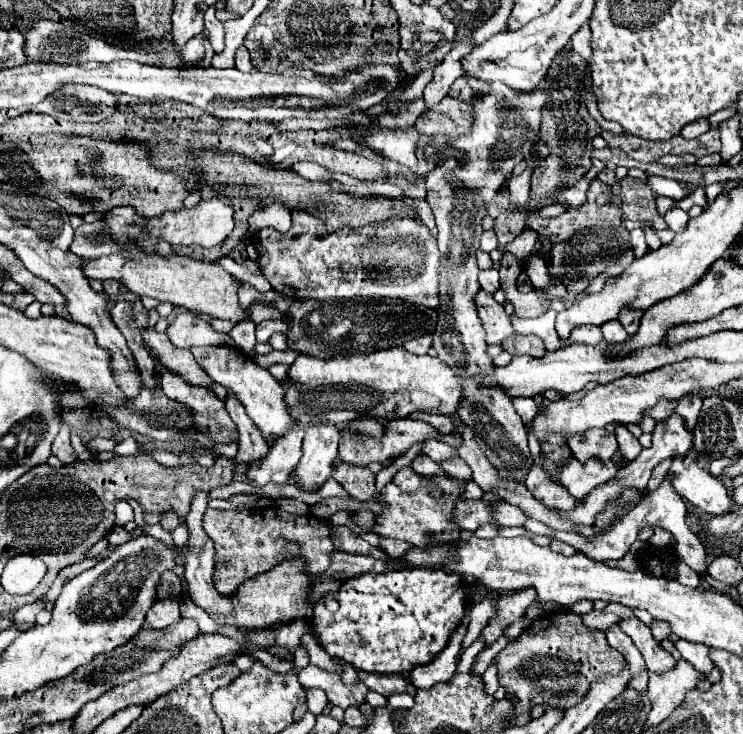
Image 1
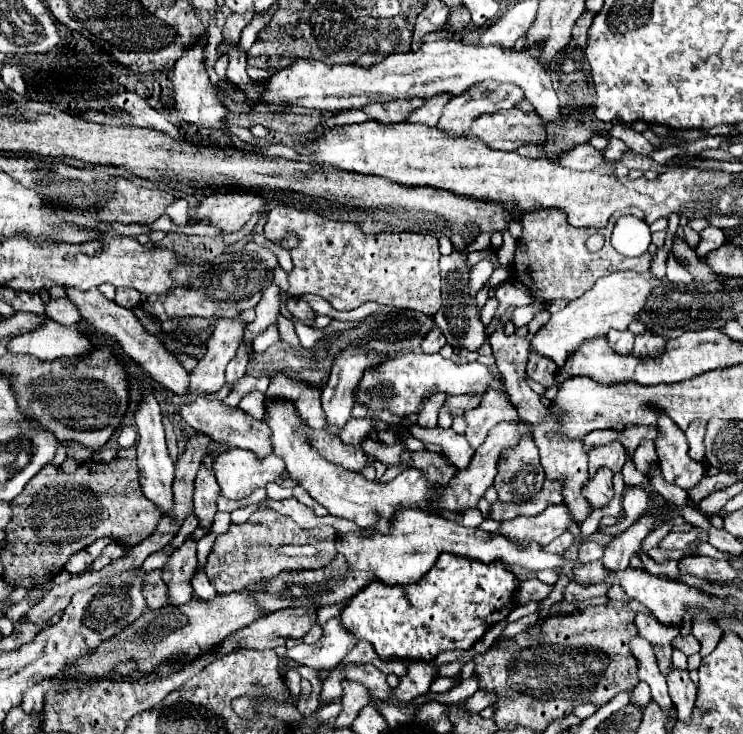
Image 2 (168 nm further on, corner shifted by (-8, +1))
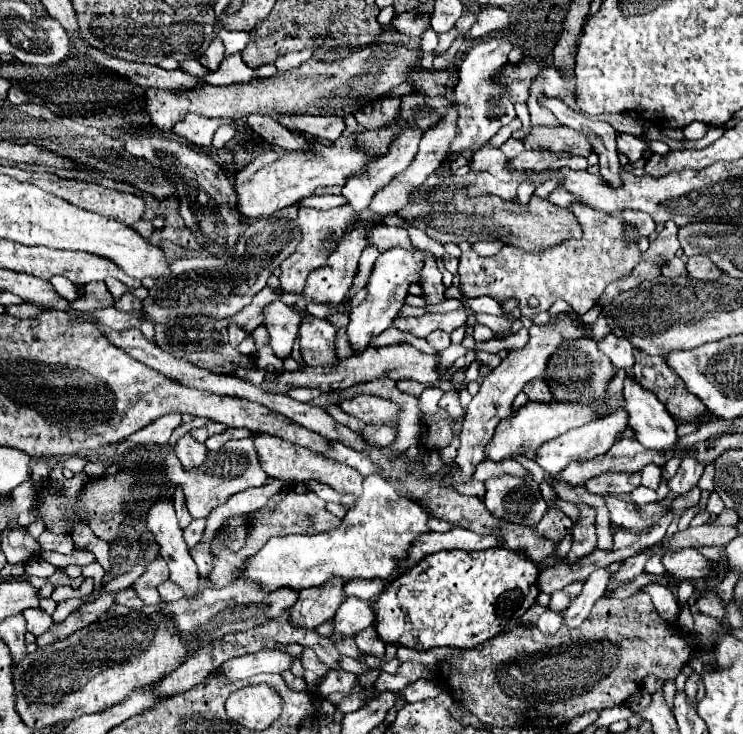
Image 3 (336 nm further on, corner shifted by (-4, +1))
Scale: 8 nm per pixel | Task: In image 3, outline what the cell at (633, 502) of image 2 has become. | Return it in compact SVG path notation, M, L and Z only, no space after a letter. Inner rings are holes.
M576 582L576 584L570 584L562 590L556 590L552 592L550 596L550 604L548 604L548 610L552 612L564 612L568 608L568 604L582 592L582 582Z

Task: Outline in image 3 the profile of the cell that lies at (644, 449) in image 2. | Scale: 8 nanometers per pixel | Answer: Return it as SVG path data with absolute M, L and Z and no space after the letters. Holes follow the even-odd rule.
M638 486L638 488L630 494L630 498L632 498L634 504L652 504L652 502L656 500L656 492L650 490L650 488L646 488L646 486Z

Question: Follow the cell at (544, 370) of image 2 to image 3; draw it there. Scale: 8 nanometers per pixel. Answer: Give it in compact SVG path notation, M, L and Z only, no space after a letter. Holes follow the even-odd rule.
M532 380L530 384L526 384L524 394L530 398L530 402L550 402L552 400L552 392L544 380Z

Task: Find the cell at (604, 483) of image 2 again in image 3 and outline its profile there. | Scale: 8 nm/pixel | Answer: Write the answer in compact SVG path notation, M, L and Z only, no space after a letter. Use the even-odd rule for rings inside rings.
M608 494L608 496L604 496L604 500L606 500L606 506L610 510L610 520L614 526L620 526L620 528L626 528L632 532L646 532L660 520L660 516L642 518L636 504L630 500L624 500L620 496Z

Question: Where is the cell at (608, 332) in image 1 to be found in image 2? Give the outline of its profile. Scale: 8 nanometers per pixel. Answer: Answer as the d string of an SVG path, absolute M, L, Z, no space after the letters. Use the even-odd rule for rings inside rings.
M614 330L614 332L608 332L608 342L610 342L610 346L616 350L616 352L620 352L620 354L626 354L626 352L630 352L632 350L632 344L634 344L634 334L630 332L630 330L622 330L622 332L618 332L618 330Z

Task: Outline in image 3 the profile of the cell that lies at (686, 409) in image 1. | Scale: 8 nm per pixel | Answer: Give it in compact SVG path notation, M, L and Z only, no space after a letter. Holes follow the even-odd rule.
M686 456L676 472L674 478L668 480L668 488L674 496L684 496L688 494L700 480L704 468L698 464L698 460L694 456Z

